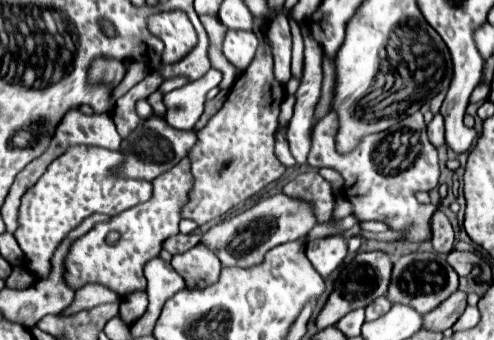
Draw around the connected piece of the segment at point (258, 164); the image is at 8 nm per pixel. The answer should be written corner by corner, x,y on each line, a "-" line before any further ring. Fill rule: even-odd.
270,16
254,18
252,32
260,40
256,58
236,78
222,108
202,130
196,132
198,142
188,152
194,184
188,192
188,204
182,206
180,216
194,220
198,226
224,216
230,208
258,194
286,172
286,166
274,156
274,134
278,128
280,104
286,94
284,86
272,72
272,48
266,38
268,20

